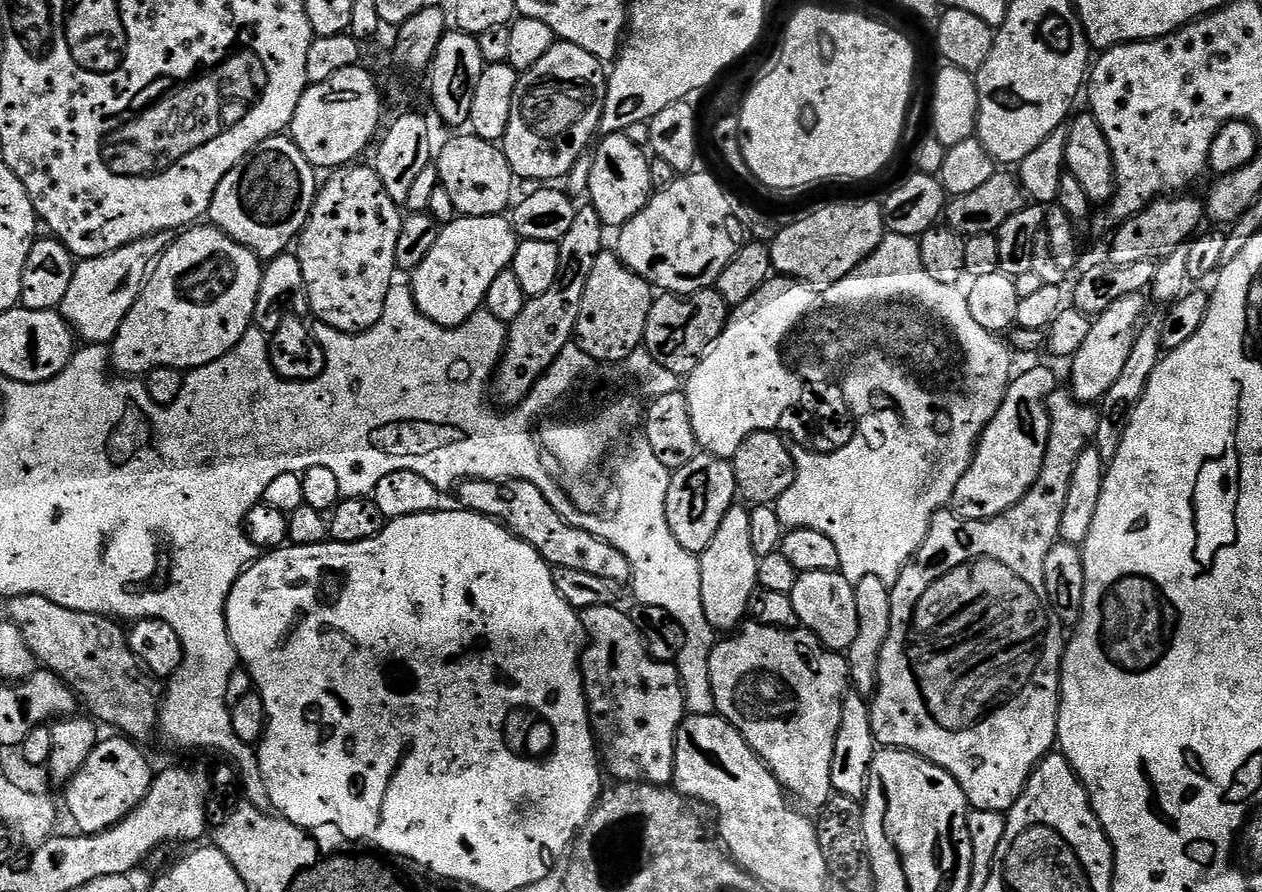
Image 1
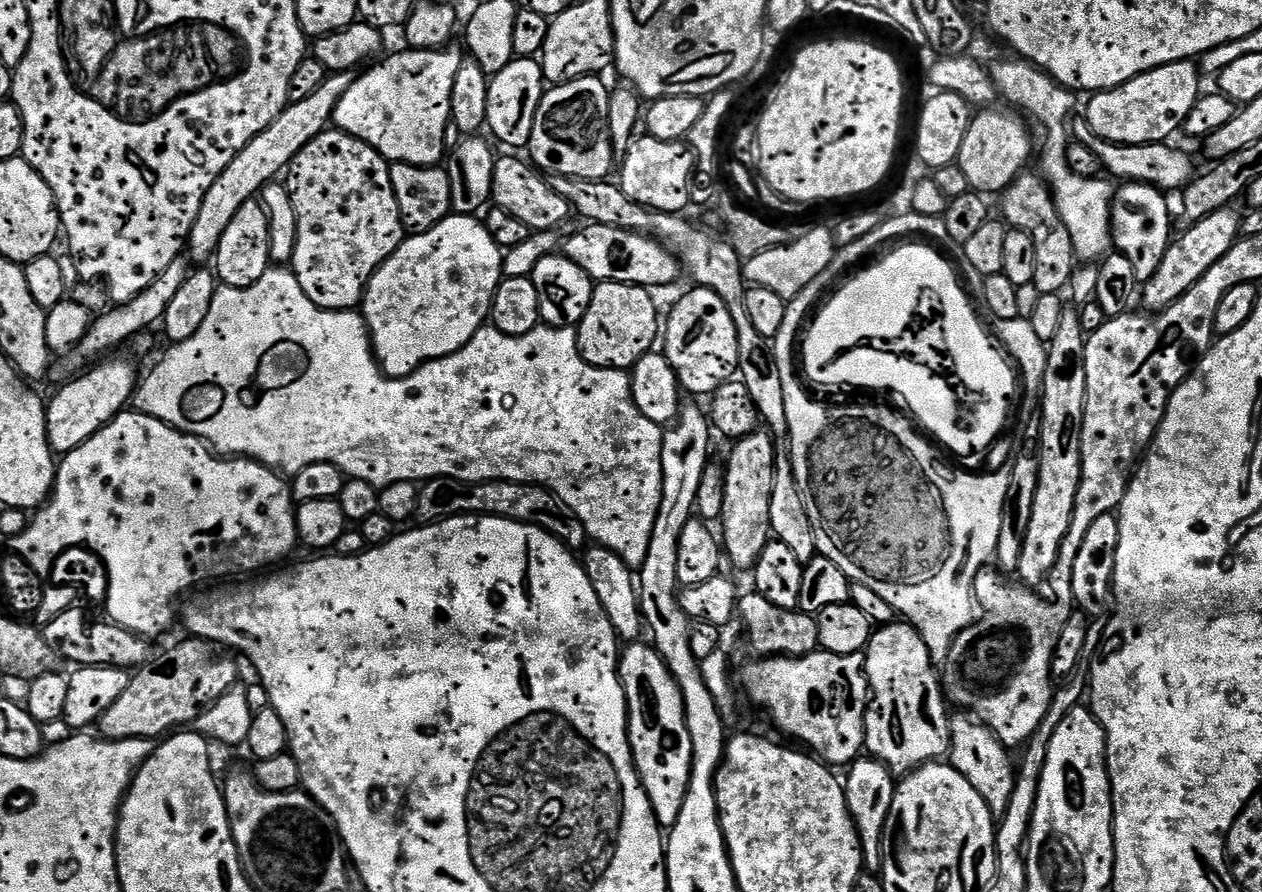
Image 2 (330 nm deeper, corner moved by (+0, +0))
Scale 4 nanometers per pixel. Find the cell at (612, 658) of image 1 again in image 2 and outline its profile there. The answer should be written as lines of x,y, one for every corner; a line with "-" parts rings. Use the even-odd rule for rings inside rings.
632,642
621,651
620,681
628,703
628,741
632,747
632,760
636,763
636,772
640,775
642,786
650,798
650,806
654,810
656,821
661,829
670,830
674,822
678,822
678,814
682,814
682,802
686,802
692,773
690,730
686,730
686,710
678,682
673,678
664,659
657,654
655,647
648,642

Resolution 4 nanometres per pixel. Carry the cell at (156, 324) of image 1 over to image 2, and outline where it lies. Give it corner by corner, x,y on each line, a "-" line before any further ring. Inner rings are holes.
108,360
97,363
89,372
69,382
56,392
56,397
46,404
48,413
48,441
53,453
63,454
82,446
98,430
129,407
135,397
138,375
128,360

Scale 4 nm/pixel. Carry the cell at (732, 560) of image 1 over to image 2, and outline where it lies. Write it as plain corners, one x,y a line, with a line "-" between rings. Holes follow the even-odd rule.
757,430
752,433
750,436
743,436
742,439
735,441
731,445
732,453
728,456
728,468
723,469
724,473
724,505
722,506
722,525
724,524
724,536
722,532
722,548
726,553
727,559
728,556
732,559
732,564
736,568
748,568
748,570
755,569
756,563
758,562
758,558
762,554
762,550
767,546
770,537
773,535
771,522
770,522
770,498
771,491
774,487
774,470
775,470
775,456
776,456
776,447
777,441
772,438
771,435
767,431

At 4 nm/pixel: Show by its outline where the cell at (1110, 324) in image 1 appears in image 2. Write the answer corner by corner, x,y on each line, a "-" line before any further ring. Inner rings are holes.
1232,206
1218,210
1202,218
1197,224
1188,224
1185,232
1181,236
1179,233
1173,239
1166,250
1166,258
1162,258
1162,266
1158,266
1154,278
1145,280
1142,284
1144,304
1148,307
1145,309
1149,313
1161,312
1164,308
1169,308
1175,300
1182,298
1182,294
1186,294
1186,290
1190,290
1190,286
1194,286
1194,282
1198,282
1198,278
1202,278
1202,274
1206,274
1206,270
1210,270
1210,266
1214,266
1214,262
1218,262
1218,258
1222,258
1226,250
1236,245
1242,219
1241,213
1236,213
1236,210

